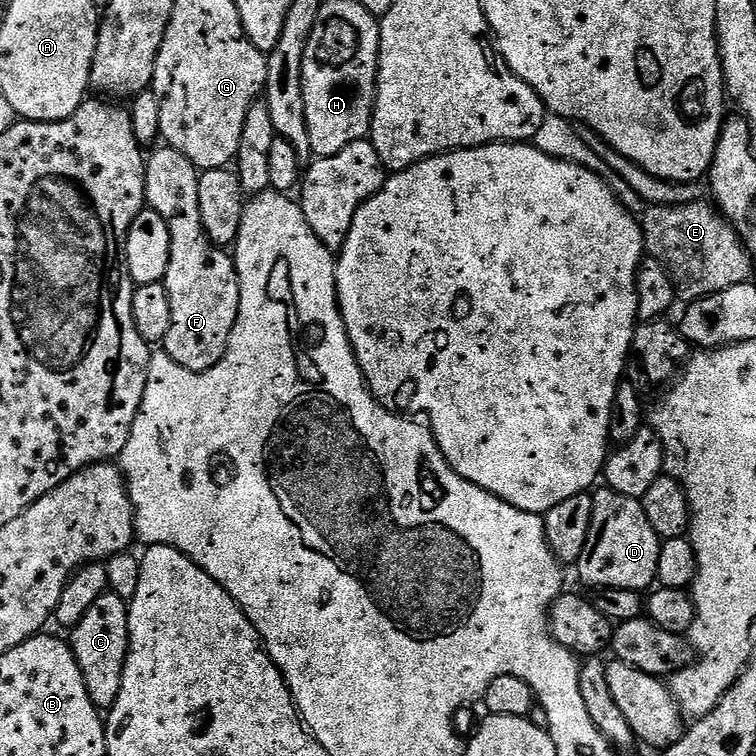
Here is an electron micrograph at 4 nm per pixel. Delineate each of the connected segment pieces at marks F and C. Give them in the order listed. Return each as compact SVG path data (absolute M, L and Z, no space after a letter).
M160 146L153 156L149 155L144 169L144 195L151 211L162 214L170 230L170 266L162 281L170 298L170 330L162 341L163 351L170 354L173 365L177 368L210 370L226 354L234 322L238 318L240 305L240 283L236 273L236 261L228 256L223 247L213 244L202 226L202 214L198 210L198 182L200 172L178 150Z
M110 590L106 594L102 594L102 598L98 598L98 602L94 602L94 606L90 606L86 618L82 618L82 622L78 622L70 632L72 653L76 655L76 661L84 675L86 694L90 694L90 702L94 702L96 707L101 710L111 708L122 690L124 663L128 657L128 606L129 601Z

